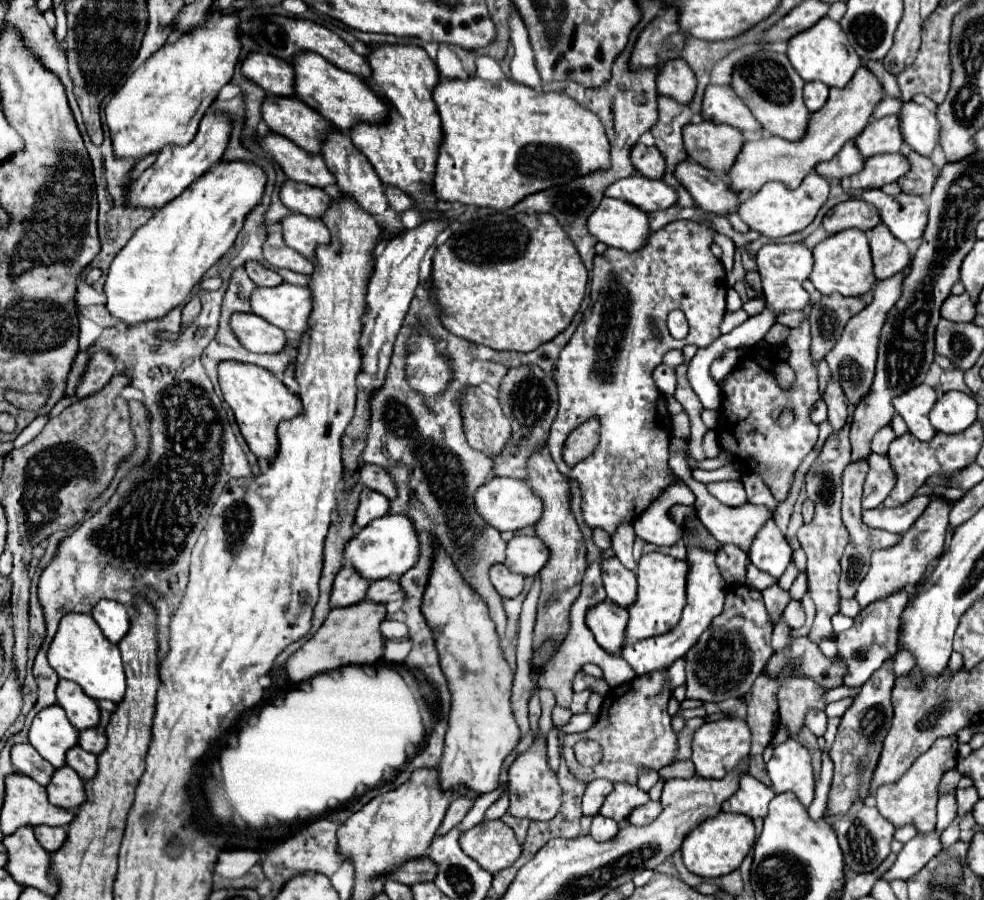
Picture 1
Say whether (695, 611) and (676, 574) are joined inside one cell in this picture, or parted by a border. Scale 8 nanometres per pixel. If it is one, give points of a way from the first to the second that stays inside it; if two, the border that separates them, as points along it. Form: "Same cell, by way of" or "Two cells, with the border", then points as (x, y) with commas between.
Two cells, with the border (648, 639), (668, 633), (680, 622), (683, 610), (687, 605), (687, 576), (689, 573), (689, 563), (687, 560)

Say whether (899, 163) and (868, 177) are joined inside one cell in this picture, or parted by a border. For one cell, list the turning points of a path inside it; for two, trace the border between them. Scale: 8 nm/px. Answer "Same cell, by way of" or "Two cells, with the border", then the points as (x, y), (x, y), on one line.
Same cell, by way of (886, 172)

